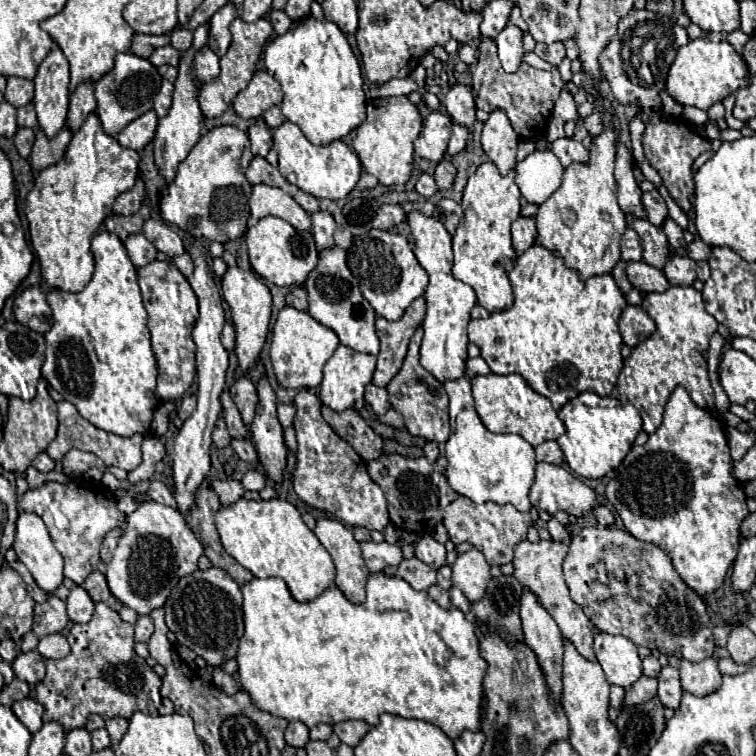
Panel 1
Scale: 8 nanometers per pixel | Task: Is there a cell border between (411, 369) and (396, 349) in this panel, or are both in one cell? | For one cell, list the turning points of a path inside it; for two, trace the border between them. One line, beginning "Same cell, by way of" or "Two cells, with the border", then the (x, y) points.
Two cells, with the border (386, 387), (390, 380), (400, 371), (409, 348), (410, 340), (414, 332), (421, 327)

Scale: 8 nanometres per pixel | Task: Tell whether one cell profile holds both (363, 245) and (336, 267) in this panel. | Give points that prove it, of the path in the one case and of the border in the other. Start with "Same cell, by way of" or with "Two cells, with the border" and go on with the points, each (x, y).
Two cells, with the border (347, 250), (348, 268), (357, 278), (364, 298), (372, 305), (377, 317)

